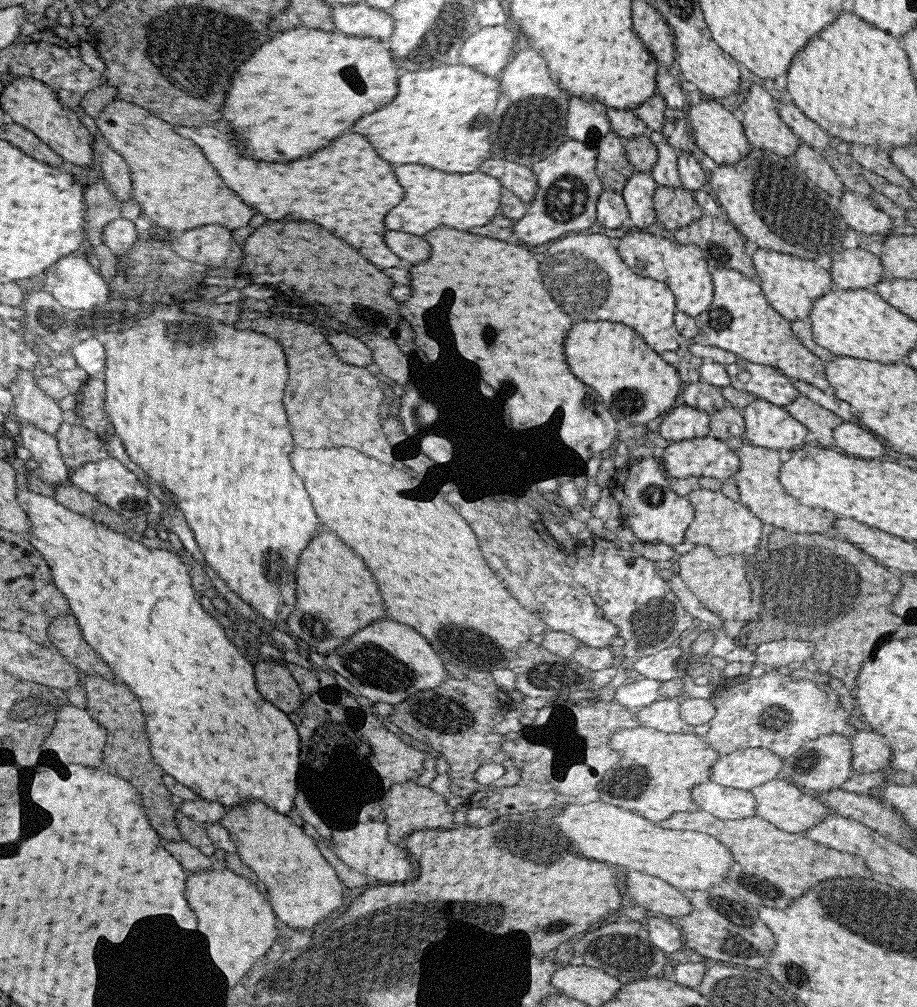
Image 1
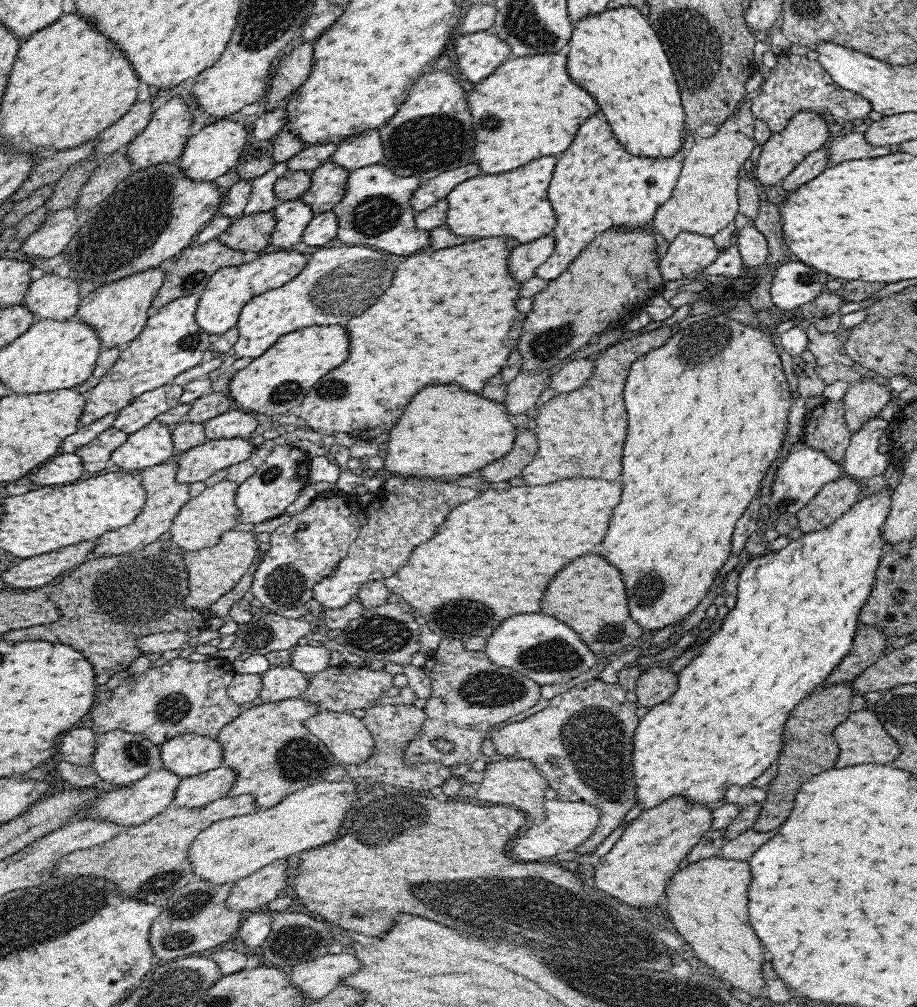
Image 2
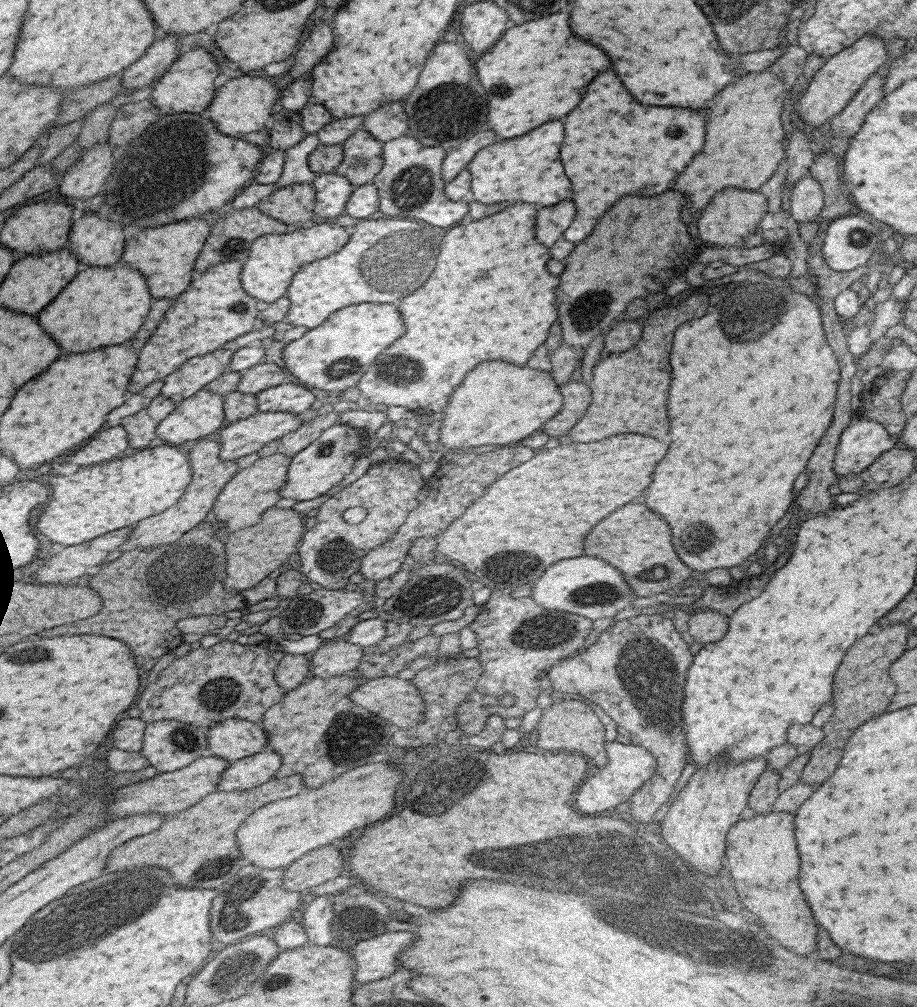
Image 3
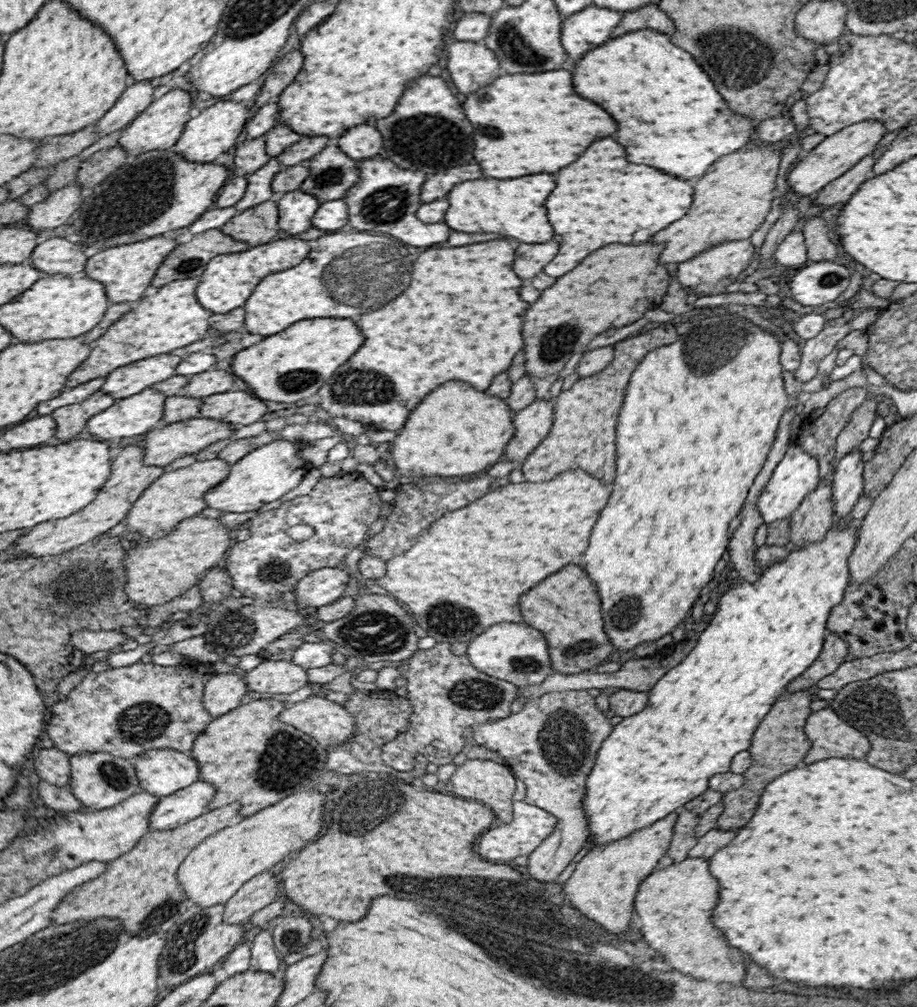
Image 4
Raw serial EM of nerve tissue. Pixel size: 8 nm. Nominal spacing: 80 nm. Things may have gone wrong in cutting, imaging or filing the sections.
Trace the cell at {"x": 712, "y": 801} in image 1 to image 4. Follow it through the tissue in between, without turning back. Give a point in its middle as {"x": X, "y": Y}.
{"x": 182, "y": 807}

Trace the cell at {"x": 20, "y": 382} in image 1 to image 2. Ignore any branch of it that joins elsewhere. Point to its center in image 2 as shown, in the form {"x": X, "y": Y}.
{"x": 866, "y": 396}

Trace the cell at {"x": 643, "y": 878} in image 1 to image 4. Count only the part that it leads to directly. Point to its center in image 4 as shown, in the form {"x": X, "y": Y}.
{"x": 261, "y": 891}

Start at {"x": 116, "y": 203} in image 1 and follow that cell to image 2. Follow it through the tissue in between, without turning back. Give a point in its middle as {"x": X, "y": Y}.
{"x": 769, "y": 223}

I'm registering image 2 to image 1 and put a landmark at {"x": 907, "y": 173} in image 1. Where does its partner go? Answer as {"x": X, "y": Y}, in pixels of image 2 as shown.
{"x": 3, "y": 193}

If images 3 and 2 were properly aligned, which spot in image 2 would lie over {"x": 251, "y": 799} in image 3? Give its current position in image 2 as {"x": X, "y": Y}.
{"x": 194, "y": 819}

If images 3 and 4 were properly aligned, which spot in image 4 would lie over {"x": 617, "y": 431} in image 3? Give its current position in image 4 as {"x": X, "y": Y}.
{"x": 570, "y": 468}

